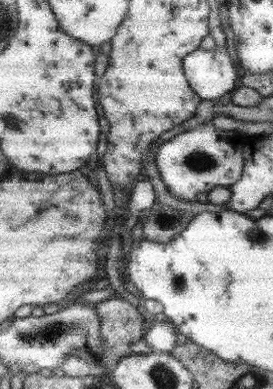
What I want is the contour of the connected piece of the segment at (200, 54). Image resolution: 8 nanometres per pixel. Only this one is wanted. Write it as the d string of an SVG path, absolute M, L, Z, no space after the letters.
M216 45L213 51L205 51L197 48L187 54L182 60L182 73L187 78L191 89L202 100L228 99L229 95L240 85L240 77L243 70L232 46L220 47Z

